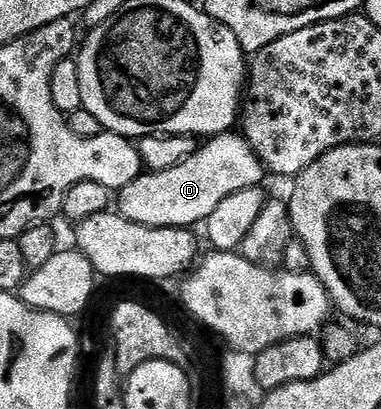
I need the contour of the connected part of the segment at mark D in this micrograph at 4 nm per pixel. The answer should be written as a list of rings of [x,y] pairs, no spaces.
[[[236,131],[220,133],[205,140],[196,153],[186,159],[186,163],[170,167],[170,171],[141,172],[134,183],[119,190],[118,212],[134,223],[155,229],[196,227],[208,220],[210,211],[214,211],[214,207],[218,207],[226,195],[257,188],[263,177],[266,177],[264,165],[244,142],[243,136]]]

